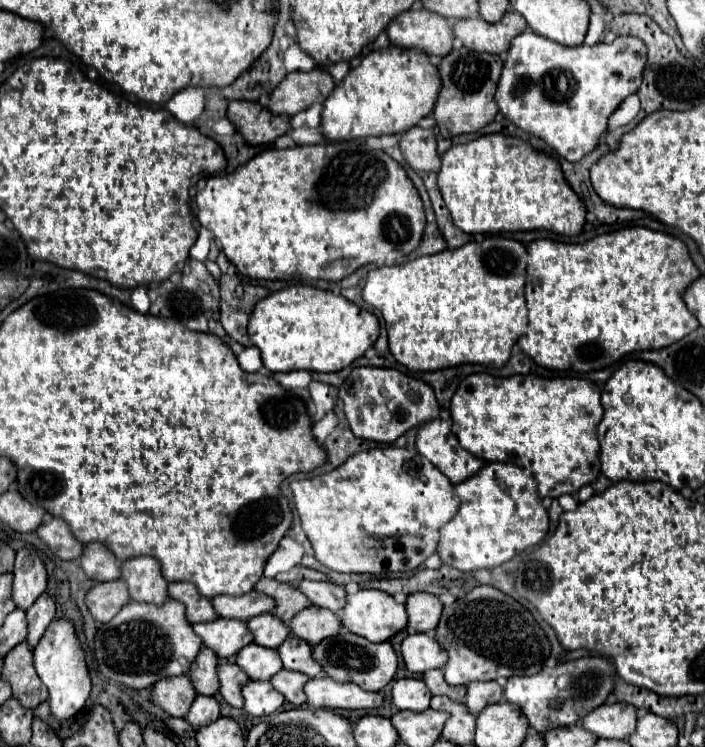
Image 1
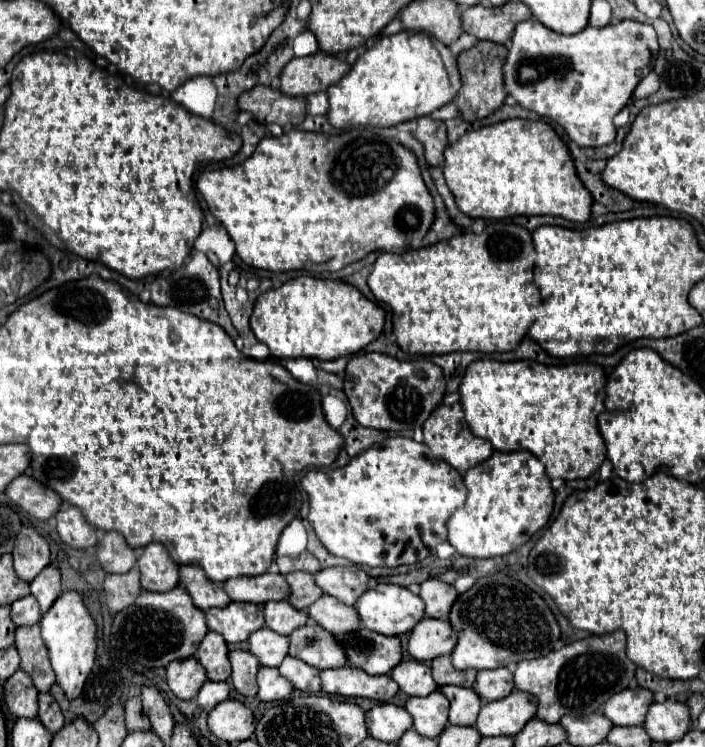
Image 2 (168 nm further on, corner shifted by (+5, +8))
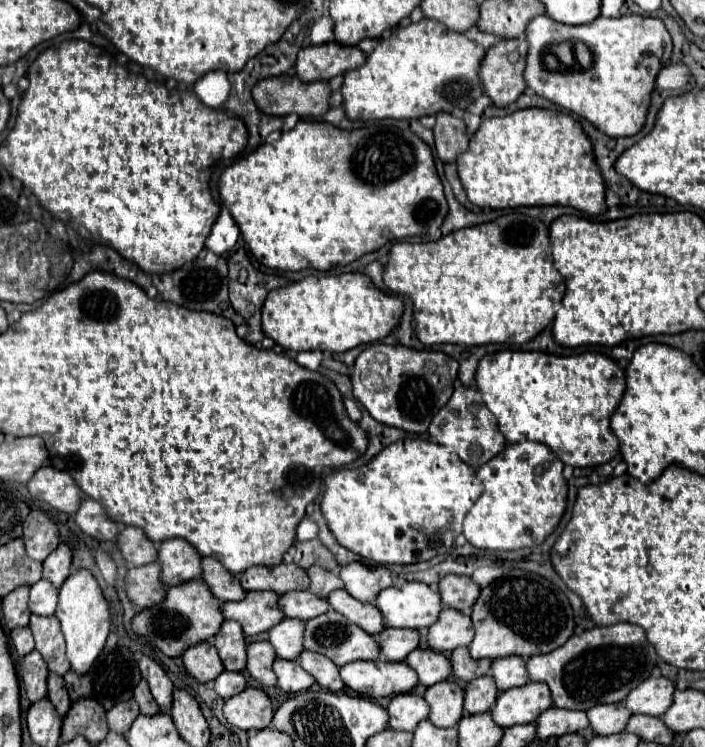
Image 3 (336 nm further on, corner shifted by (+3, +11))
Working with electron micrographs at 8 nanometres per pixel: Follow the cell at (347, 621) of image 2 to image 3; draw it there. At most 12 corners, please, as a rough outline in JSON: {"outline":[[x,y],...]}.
{"outline":[[344,589],[326,597],[330,609],[376,635],[384,629],[372,603],[360,603]]}

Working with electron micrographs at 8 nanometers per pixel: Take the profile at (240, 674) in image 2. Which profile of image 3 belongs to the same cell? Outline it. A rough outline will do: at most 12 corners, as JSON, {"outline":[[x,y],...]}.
{"outline":[[268,641],[246,647],[246,671],[264,689],[274,687],[276,653]]}

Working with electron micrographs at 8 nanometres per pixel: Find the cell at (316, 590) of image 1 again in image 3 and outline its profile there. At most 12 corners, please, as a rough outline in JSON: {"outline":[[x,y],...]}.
{"outline":[[358,561],[340,567],[344,589],[362,603],[372,603],[392,585],[386,567]]}

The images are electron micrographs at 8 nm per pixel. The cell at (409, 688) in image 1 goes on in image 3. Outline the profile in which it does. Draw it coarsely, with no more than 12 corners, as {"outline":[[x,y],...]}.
{"outline":[[414,649],[406,663],[432,687],[450,675],[446,655]]}

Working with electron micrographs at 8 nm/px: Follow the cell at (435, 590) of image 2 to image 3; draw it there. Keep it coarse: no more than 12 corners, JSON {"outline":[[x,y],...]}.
{"outline":[[446,575],[438,593],[446,607],[470,615],[478,585]]}

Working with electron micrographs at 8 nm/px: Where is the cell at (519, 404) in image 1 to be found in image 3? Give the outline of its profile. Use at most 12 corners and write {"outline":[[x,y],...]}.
{"outline":[[586,351],[484,355],[476,389],[508,443],[570,467],[618,451],[624,369]]}

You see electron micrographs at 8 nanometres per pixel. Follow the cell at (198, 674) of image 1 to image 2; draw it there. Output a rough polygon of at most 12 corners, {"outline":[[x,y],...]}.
{"outline":[[208,632],[196,658],[208,680],[228,680],[228,644]]}

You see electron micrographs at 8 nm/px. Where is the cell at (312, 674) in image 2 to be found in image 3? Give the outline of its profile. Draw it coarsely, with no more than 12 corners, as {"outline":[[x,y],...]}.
{"outline":[[302,651],[296,661],[328,691],[344,689],[338,665]]}

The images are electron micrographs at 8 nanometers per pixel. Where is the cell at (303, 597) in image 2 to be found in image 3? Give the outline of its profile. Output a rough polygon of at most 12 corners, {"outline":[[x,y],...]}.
{"outline":[[322,567],[308,569],[310,591],[316,597],[342,589],[340,577]]}

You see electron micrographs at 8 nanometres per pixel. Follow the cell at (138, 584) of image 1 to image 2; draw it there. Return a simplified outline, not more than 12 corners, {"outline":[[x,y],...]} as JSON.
{"outline":[[160,542],[140,558],[142,588],[168,592],[178,586],[180,564]]}

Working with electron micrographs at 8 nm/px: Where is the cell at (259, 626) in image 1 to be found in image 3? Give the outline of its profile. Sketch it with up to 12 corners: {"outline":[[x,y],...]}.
{"outline":[[310,591],[280,597],[284,617],[306,621],[326,613],[326,599]]}

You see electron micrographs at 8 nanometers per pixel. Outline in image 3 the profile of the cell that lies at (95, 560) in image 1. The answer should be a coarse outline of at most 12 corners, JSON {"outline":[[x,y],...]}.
{"outline":[[124,527],[116,545],[128,565],[156,561],[158,549],[138,527]]}

